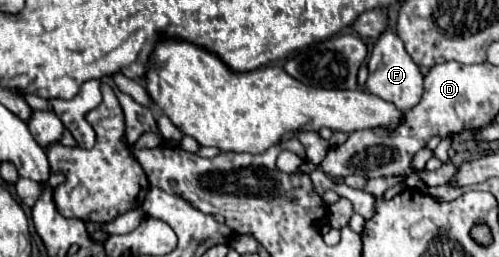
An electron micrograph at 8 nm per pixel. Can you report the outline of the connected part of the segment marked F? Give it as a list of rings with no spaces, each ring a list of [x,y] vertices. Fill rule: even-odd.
[[[386,29],[378,43],[374,45],[370,57],[368,57],[368,81],[364,85],[366,93],[372,93],[384,101],[390,101],[396,105],[396,109],[400,111],[408,111],[412,109],[420,97],[422,97],[422,73],[418,69],[418,65],[410,59],[410,55],[404,49],[404,43],[400,41],[400,37],[396,33],[392,33],[390,29]]]

